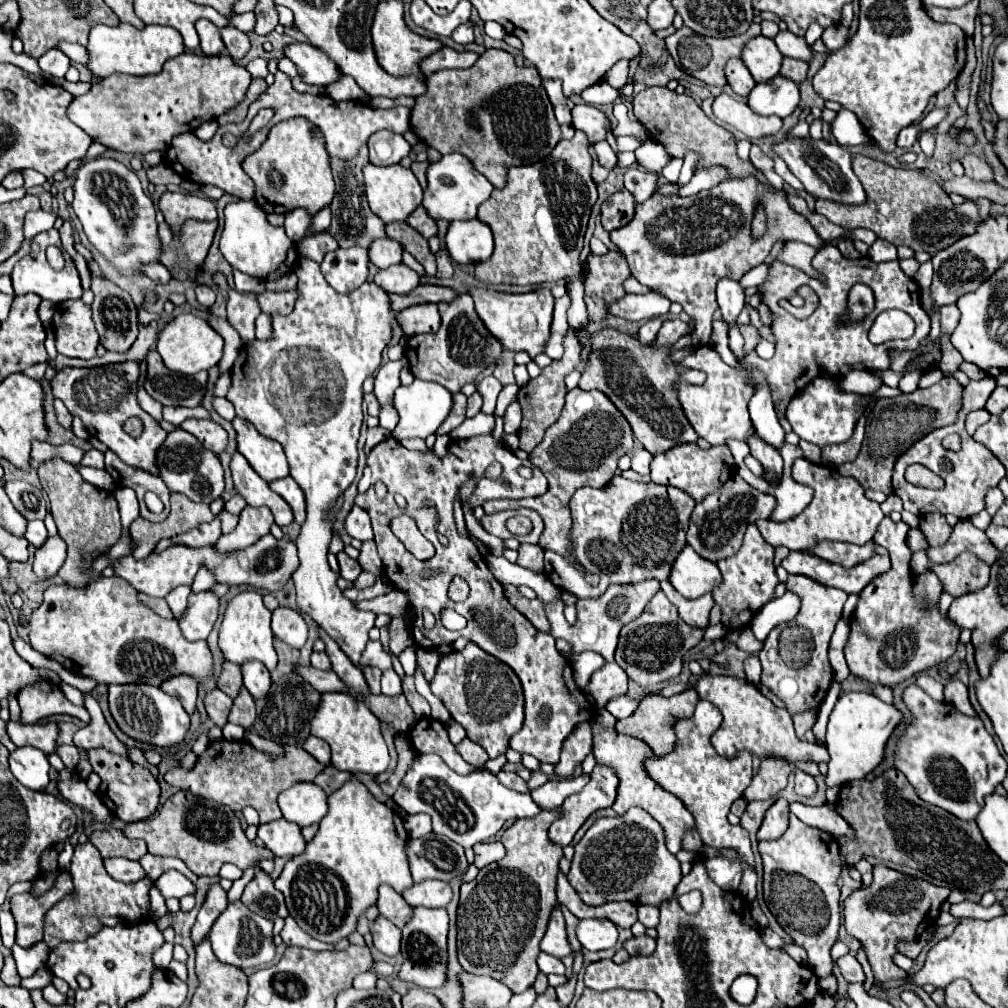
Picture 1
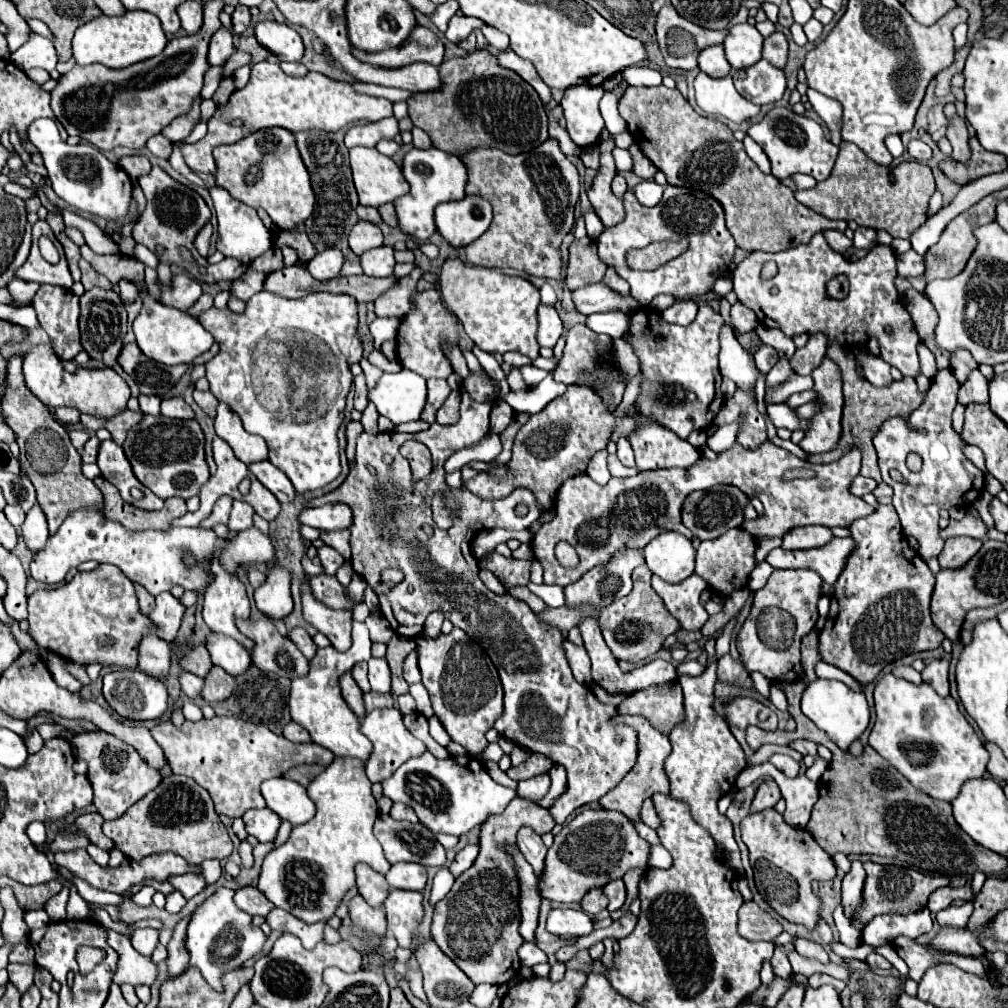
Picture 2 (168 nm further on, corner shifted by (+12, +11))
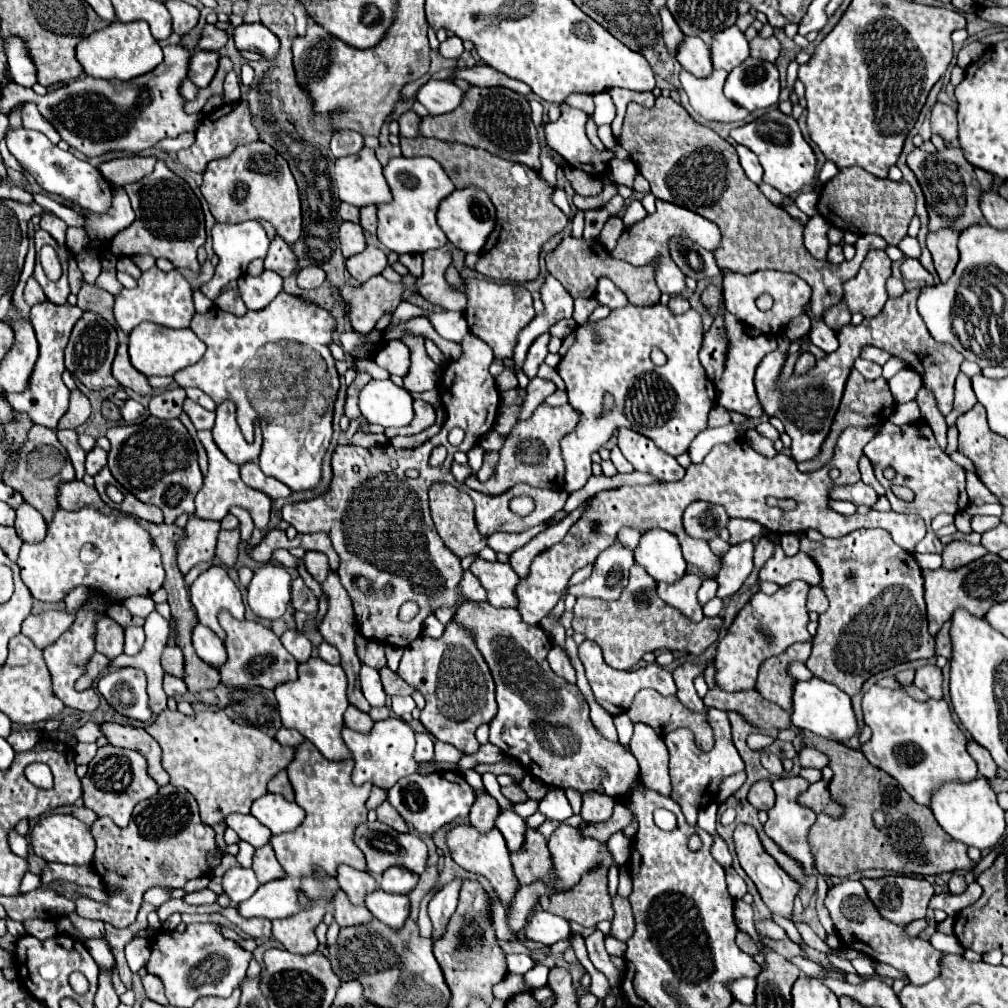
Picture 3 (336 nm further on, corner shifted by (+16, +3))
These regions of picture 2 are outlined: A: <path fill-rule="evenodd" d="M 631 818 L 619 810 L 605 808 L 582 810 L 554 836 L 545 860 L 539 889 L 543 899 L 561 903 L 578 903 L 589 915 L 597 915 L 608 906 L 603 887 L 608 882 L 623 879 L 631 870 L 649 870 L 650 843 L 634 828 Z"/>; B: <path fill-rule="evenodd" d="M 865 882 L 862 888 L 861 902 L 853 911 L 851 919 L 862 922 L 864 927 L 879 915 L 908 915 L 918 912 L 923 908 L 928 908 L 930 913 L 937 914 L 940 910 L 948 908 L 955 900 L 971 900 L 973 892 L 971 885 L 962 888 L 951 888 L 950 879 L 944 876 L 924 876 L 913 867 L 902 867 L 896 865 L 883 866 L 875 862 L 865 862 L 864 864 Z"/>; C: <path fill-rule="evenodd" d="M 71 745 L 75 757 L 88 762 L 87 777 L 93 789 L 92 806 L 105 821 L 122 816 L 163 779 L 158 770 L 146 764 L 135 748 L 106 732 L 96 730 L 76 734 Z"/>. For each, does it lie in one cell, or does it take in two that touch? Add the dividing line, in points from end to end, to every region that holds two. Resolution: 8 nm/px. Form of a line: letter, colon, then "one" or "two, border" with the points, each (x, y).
A: two, border (602, 887), (597, 886), (590, 889), (583, 896), (580, 903)
B: two, border (947, 887), (937, 888), (928, 897), (927, 907)
C: one

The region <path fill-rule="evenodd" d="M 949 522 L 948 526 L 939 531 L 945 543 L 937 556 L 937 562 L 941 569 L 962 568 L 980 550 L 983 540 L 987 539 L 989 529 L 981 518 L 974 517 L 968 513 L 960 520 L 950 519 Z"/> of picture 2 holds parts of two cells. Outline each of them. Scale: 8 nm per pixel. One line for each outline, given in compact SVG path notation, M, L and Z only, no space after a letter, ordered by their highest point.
M966 513L960 520L950 519L948 526L942 528L939 534L943 540L952 537L967 537L975 540L987 539L988 527L981 518Z
M952 537L945 540L944 546L937 556L941 569L957 569L965 566L982 547L983 540L967 537Z

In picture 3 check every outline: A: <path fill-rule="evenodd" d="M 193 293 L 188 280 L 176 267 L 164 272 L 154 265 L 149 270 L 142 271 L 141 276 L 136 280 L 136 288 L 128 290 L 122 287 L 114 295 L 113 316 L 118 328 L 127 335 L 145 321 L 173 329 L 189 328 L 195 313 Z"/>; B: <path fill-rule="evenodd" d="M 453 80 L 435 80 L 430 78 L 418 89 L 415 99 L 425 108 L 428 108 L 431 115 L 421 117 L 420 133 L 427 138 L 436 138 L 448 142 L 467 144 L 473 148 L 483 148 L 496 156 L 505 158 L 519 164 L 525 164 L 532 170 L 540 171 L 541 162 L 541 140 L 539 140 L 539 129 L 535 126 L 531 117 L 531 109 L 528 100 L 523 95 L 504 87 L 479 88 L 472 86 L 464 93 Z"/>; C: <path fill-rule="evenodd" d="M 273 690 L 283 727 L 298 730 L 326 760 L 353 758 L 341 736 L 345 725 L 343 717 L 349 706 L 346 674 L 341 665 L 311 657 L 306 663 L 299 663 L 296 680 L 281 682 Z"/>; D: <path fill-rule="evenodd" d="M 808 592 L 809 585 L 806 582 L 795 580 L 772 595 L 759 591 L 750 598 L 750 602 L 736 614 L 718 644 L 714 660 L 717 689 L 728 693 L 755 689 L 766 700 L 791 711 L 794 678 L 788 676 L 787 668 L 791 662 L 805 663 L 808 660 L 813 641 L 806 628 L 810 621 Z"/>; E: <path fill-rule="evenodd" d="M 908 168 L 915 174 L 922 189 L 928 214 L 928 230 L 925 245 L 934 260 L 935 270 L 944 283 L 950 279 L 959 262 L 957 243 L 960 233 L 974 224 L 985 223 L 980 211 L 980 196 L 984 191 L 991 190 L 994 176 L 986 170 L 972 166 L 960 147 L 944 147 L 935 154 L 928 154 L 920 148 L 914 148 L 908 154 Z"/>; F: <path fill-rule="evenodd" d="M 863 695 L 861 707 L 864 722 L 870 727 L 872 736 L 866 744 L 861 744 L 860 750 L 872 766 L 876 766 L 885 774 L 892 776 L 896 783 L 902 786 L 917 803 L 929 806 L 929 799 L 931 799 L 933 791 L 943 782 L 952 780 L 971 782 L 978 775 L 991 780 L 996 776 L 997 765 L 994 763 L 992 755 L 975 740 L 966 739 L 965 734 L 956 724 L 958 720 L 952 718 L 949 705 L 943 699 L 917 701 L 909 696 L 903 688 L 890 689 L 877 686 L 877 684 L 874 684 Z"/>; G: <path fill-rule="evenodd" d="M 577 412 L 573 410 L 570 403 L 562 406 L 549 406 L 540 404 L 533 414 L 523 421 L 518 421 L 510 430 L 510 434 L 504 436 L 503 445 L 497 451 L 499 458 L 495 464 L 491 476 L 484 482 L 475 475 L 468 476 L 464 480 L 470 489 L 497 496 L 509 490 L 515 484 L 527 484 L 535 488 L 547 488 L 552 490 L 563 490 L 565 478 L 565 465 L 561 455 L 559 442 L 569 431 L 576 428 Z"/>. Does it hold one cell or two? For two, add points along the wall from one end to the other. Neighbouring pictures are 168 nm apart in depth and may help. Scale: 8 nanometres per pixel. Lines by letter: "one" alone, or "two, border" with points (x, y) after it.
A: one
B: two, border (465, 93), (458, 107), (443, 114), (431, 115)
C: one
D: two, border (810, 643), (805, 641), (794, 642), (779, 654), (767, 657), (757, 670), (755, 688)
E: two, border (929, 232), (947, 227), (959, 233)
F: two, border (967, 740), (965, 750), (974, 760), (979, 774)
G: one

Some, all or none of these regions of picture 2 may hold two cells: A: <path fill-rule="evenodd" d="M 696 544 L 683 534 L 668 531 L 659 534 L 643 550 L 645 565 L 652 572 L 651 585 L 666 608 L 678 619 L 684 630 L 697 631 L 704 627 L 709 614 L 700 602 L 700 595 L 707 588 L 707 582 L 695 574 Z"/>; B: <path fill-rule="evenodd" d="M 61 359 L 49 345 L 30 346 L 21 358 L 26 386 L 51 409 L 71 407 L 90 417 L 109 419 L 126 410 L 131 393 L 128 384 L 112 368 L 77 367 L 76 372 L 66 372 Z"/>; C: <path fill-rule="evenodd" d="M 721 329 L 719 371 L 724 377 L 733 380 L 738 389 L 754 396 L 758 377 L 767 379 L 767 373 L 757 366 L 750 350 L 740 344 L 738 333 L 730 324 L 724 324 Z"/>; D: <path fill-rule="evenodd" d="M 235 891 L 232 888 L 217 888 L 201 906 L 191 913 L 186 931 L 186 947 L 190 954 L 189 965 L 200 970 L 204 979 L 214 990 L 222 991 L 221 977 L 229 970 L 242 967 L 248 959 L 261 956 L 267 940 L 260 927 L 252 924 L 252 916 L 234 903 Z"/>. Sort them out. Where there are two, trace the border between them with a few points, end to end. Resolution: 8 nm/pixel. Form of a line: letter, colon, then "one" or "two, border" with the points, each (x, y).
A: two, border (694, 574), (692, 573), (677, 583), (669, 583), (653, 575)
B: one
C: one
D: one

